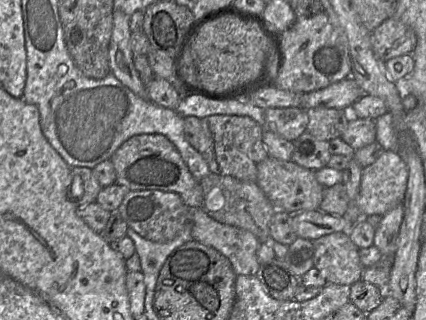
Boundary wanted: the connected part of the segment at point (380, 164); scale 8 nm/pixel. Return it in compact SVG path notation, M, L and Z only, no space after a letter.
M384 151L375 162L363 168L358 207L368 216L384 215L404 200L408 168L395 151Z

